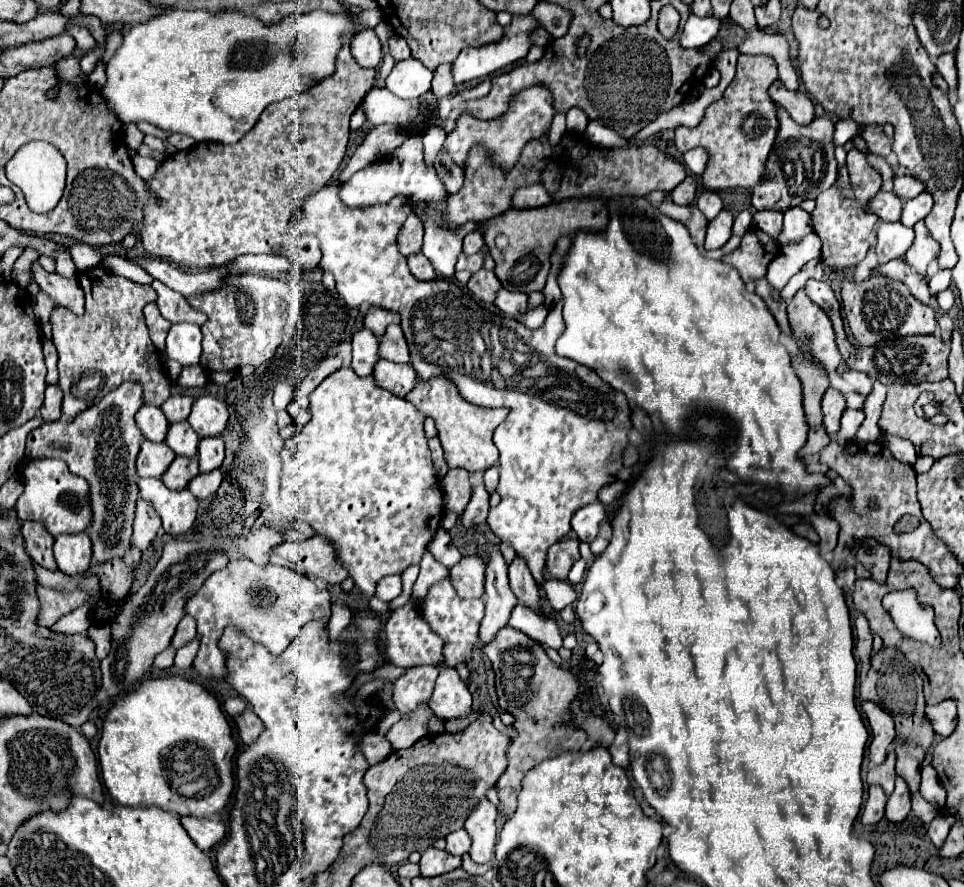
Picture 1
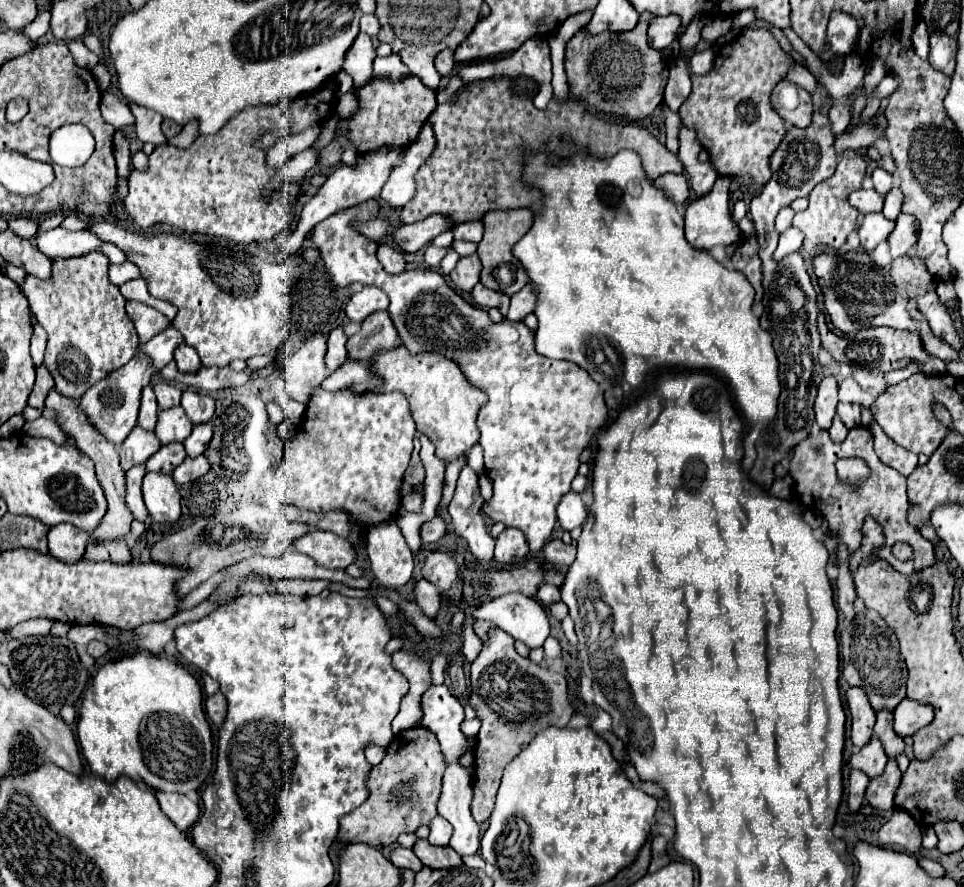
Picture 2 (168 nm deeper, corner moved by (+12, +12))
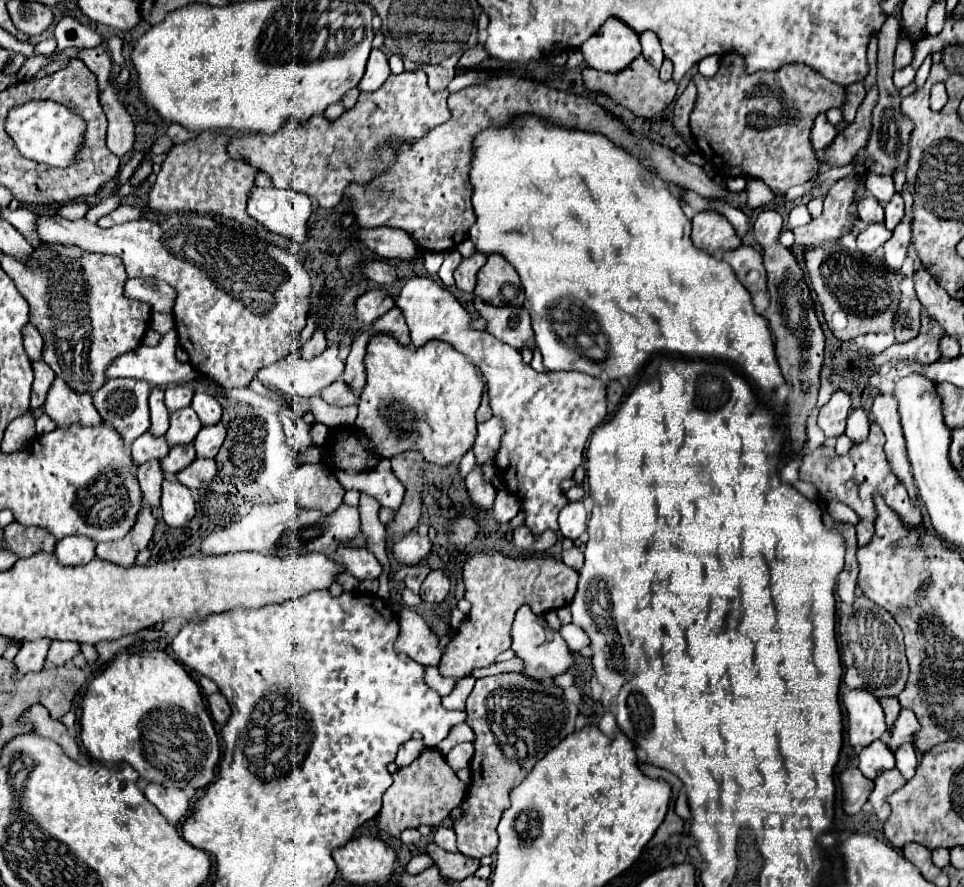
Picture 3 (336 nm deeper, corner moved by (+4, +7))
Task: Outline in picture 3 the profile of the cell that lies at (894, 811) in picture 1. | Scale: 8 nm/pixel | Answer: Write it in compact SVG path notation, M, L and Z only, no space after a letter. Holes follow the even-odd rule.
M898 769L884 771L884 773L880 773L880 777L874 779L872 807L874 807L874 813L880 821L886 821L890 817L890 805L886 803L886 797L892 795L894 791L898 791L904 783L906 783L906 779L900 775Z

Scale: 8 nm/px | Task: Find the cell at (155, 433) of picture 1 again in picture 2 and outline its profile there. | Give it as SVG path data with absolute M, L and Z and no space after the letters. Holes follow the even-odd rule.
M146 386L142 390L142 400L140 400L140 414L138 414L138 426L144 430L154 430L158 420L158 404L156 396L152 392L152 386Z

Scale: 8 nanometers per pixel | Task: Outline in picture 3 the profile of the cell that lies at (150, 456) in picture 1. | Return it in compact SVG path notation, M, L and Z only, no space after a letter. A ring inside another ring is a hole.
M150 431L140 435L132 443L132 457L138 465L150 461L150 459L164 459L170 451L170 445L164 437L154 437Z

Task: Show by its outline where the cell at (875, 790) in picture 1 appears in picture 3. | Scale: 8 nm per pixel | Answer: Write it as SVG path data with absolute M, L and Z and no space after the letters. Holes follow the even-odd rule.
M844 769L840 775L840 789L842 789L842 809L846 815L860 813L862 805L868 801L868 795L874 789L874 781L864 777L860 769Z

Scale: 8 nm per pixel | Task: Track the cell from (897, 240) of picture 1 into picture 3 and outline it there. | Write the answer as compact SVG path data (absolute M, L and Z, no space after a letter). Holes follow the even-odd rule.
M872 223L868 225L858 237L856 237L856 243L858 243L858 249L866 255L874 253L878 247L882 247L888 239L890 239L890 231L884 227L884 223Z

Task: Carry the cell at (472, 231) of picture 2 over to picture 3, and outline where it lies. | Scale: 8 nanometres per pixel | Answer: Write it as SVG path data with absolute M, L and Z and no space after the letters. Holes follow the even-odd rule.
M526 115L520 119L512 119L510 125L504 129L486 129L480 131L472 143L472 163L470 163L470 187L472 187L472 207L476 215L476 223L470 227L468 239L474 243L476 251L484 255L504 255L506 261L516 269L520 275L526 299L524 309L530 313L532 329L536 333L536 345L544 357L544 367L550 371L582 371L592 377L600 379L620 379L620 377L634 377L644 363L654 353L670 353L670 355L684 355L686 359L700 359L706 355L720 357L732 361L740 367L740 371L758 385L764 393L774 391L778 385L784 383L780 373L772 333L768 329L768 321L754 313L750 293L742 287L742 283L732 275L732 267L728 263L718 263L710 253L702 253L692 245L690 239L690 221L682 213L680 201L672 195L668 187L656 187L652 171L640 165L636 157L632 157L622 147L614 145L606 135L578 131L548 123L538 115Z

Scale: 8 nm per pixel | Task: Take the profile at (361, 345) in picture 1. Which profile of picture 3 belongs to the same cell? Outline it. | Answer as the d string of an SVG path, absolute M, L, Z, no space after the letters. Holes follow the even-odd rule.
M330 345L322 355L314 357L310 361L306 361L302 357L296 357L296 353L290 353L282 361L260 369L258 377L260 377L260 381L264 385L274 387L276 391L282 391L282 393L286 393L286 395L290 395L294 399L306 399L306 397L312 397L314 393L322 391L330 383L334 383L342 375L342 371L344 371L344 363L338 359L338 347Z

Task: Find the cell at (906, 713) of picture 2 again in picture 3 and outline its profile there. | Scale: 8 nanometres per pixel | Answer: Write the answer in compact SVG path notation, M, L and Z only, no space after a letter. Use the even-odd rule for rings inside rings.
M902 709L900 715L898 715L898 719L894 721L892 729L886 731L888 733L886 745L890 749L896 749L902 743L912 743L914 737L916 737L916 729L920 729L916 715L912 711L908 711L908 709Z

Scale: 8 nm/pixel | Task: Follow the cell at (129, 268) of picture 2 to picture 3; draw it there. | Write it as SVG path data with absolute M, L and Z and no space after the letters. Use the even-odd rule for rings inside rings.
M128 279L126 295L130 299L148 303L158 313L168 313L168 315L172 315L172 305L176 301L176 291L168 283L156 279Z

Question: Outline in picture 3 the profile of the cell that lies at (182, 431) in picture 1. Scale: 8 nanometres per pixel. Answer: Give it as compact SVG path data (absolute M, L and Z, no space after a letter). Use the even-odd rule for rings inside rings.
M190 407L178 409L176 413L170 415L170 429L166 431L166 439L172 447L174 445L188 445L196 439L200 427L202 427L202 423Z

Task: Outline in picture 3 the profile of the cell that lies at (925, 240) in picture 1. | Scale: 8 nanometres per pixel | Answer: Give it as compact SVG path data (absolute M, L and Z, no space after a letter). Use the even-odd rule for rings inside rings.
M902 219L900 225L896 225L896 229L892 231L892 237L884 243L884 261L890 269L902 267L902 261L906 259L906 251L910 245L910 237L912 237L910 223Z

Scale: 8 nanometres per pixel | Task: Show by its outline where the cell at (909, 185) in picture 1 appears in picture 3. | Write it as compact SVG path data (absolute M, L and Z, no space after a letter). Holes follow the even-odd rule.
M868 173L868 175L866 175L866 181L864 181L864 187L866 187L880 203L890 201L890 197L896 193L896 191L894 191L894 181L892 181L890 175L874 175L874 173Z

